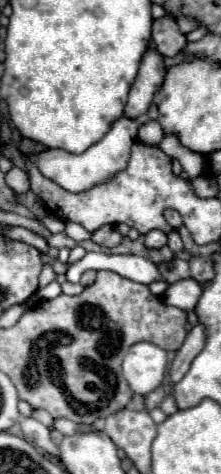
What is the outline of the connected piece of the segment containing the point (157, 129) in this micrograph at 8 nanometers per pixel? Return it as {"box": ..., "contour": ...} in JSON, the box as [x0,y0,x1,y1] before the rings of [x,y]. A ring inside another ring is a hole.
{"box":[137,120,163,146],"contour":[[[149,120],[145,124],[139,126],[139,132],[137,132],[137,138],[143,142],[143,144],[149,144],[149,146],[159,146],[159,142],[163,140],[163,128],[157,120]]]}

